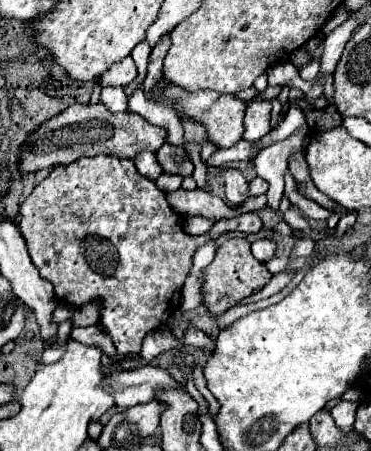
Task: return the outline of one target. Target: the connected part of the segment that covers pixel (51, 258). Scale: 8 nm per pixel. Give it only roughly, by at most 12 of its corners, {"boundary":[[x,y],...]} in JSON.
{"boundary":[[109,155],[57,165],[19,209],[71,307],[103,301],[115,359],[181,301],[193,253],[155,181]]}

